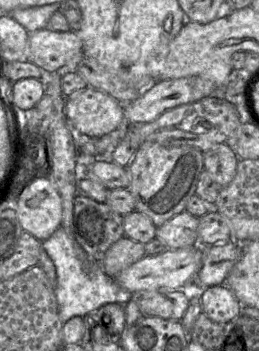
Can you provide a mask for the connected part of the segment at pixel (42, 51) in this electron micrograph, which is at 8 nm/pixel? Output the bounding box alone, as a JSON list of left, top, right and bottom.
[28,28,83,73]

